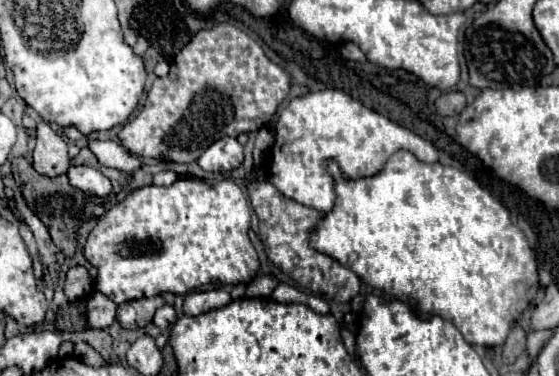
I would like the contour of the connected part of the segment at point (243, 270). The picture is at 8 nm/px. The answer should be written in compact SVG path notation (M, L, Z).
M179 177L171 187L145 185L111 209L87 201L79 219L97 219L83 255L97 269L95 289L117 305L165 291L183 295L207 283L249 283L259 267L247 237L251 206L233 181L209 185L197 177Z

